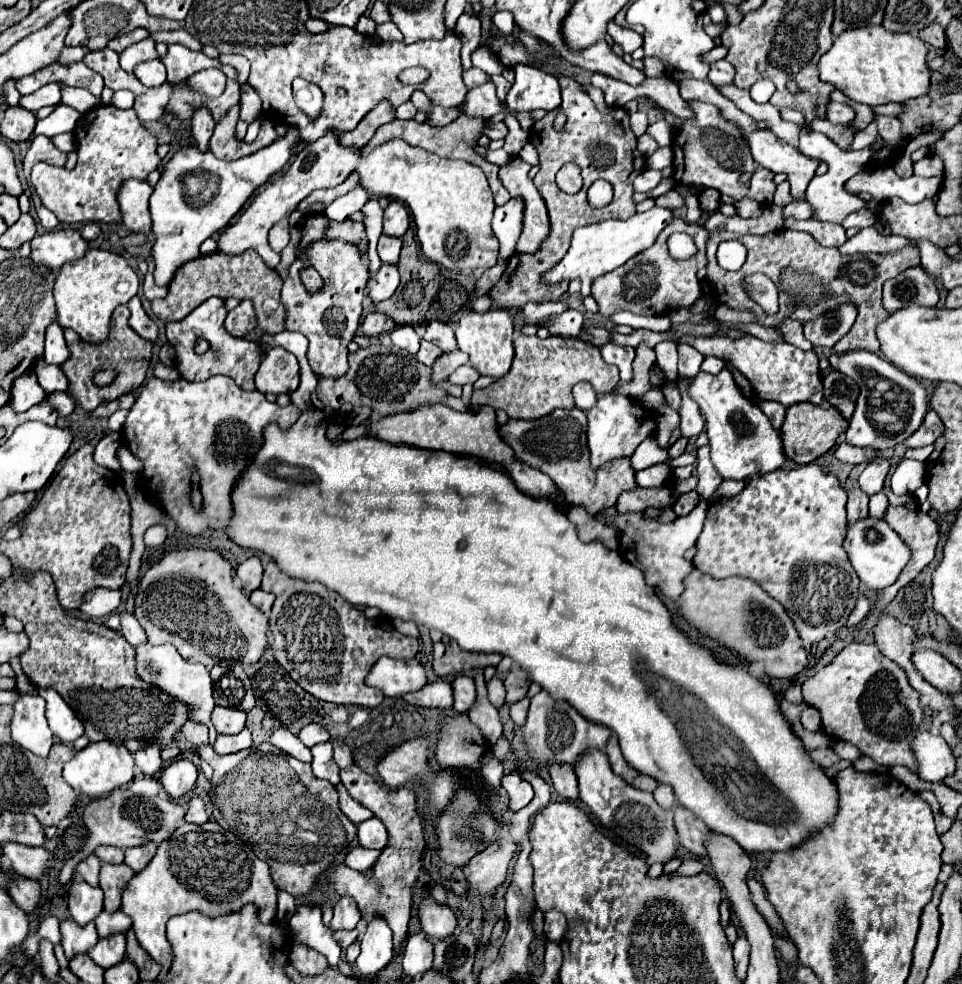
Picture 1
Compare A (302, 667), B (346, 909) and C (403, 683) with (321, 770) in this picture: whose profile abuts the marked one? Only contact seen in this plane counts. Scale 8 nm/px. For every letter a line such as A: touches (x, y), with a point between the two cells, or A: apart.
A: apart
B: apart
C: apart

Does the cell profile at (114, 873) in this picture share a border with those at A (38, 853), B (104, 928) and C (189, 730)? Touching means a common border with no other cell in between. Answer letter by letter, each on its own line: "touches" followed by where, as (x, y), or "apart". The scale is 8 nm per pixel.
A: apart
B: touches (111, 912)
C: apart

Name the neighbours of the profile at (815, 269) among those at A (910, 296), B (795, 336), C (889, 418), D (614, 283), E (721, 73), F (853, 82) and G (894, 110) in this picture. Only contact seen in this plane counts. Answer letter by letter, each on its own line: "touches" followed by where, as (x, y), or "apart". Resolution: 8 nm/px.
A: touches (886, 281)
B: touches (791, 319)
C: touches (855, 350)
D: touches (705, 250)
E: apart
F: apart
G: apart

